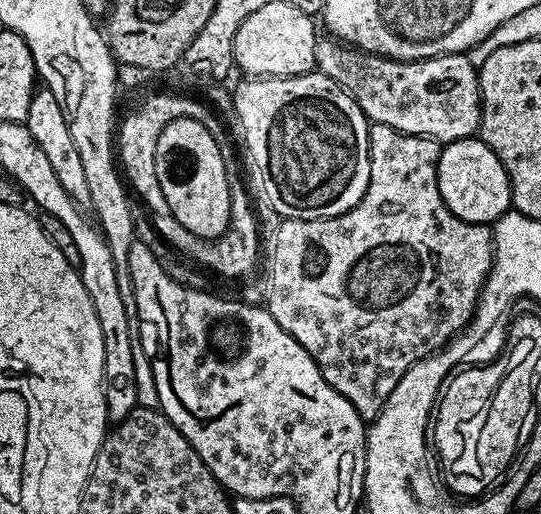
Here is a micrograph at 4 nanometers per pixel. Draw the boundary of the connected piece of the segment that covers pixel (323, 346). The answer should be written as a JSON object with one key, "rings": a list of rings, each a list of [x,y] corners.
{"rings":[[[373,124],[368,130],[368,158],[370,159],[370,183],[366,187],[366,195],[350,211],[337,217],[323,217],[313,221],[281,220],[276,229],[276,242],[272,245],[272,266],[268,269],[268,314],[276,320],[278,327],[286,331],[314,359],[318,371],[322,371],[322,379],[338,391],[352,404],[354,411],[365,423],[371,423],[382,411],[386,399],[390,399],[390,391],[398,387],[398,379],[414,367],[414,363],[432,356],[433,353],[445,348],[448,342],[460,330],[468,326],[476,313],[476,303],[488,282],[488,272],[492,269],[494,246],[492,231],[488,225],[475,225],[469,221],[458,219],[450,207],[442,199],[438,191],[436,164],[440,158],[442,145],[431,137],[419,137],[413,133],[403,133],[394,127]]]}

